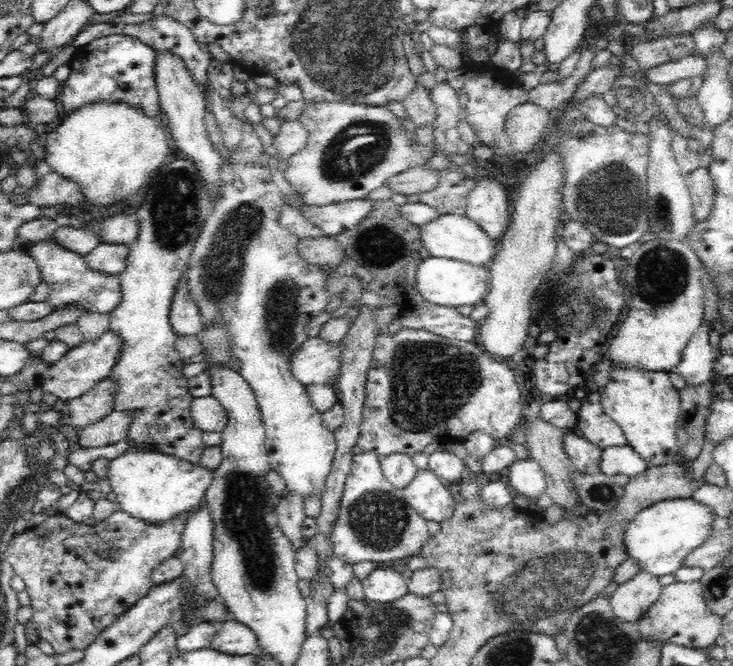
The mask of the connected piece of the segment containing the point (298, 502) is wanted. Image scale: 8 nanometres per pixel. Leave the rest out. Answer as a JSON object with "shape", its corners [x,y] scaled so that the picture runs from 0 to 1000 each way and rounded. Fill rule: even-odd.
{"shape":[[[393,737],[392,743],[387,743],[377,761],[375,770],[379,776],[379,790],[382,796],[387,799],[387,803],[393,806],[398,823],[404,829],[413,817],[415,808],[412,808],[412,782],[417,778],[419,772],[415,769],[415,748],[401,740],[401,737]]]}

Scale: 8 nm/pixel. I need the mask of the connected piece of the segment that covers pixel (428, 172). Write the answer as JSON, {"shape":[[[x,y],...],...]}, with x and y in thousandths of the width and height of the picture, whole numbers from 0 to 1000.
{"shape":[[[580,248],[559,252],[531,270],[527,270],[527,281],[538,290],[551,293],[576,293],[595,282],[600,273],[600,257],[583,252]]]}

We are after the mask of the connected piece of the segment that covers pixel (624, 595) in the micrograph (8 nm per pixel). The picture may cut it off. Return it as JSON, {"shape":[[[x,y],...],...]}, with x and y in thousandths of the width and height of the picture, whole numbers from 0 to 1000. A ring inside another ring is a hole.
{"shape":[[[870,859],[857,874],[843,878],[832,898],[840,928],[849,934],[869,935],[876,922],[900,898],[903,884],[898,865]]]}

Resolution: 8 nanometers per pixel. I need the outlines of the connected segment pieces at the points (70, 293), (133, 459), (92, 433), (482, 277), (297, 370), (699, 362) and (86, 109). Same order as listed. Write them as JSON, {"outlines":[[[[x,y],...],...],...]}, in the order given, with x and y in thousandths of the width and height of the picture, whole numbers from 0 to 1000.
{"outlines":[[[[71,357],[55,365],[44,365],[38,380],[48,390],[55,404],[59,423],[67,428],[70,435],[65,444],[65,456],[71,458],[71,467],[79,468],[94,461],[117,468],[156,467],[165,453],[165,428],[160,411],[131,408],[116,398],[116,384],[101,381],[80,366],[74,365]]],[[[177,671],[166,685],[150,691],[146,718],[166,767],[202,787],[226,787],[248,769],[258,775],[259,769],[273,763],[291,709],[233,682]]],[[[156,616],[142,628],[119,637],[106,653],[106,670],[112,673],[136,673],[153,670],[173,658],[173,646],[180,634],[179,616]]],[[[584,386],[569,402],[568,434],[587,456],[598,461],[625,462],[649,459],[659,455],[667,434],[667,404],[663,399],[638,396],[611,387]]],[[[435,505],[420,508],[394,541],[398,565],[409,577],[454,577],[461,580],[465,548],[462,514],[449,517]]],[[[958,477],[955,492],[947,498],[941,514],[933,521],[930,541],[918,553],[920,562],[926,562],[941,580],[955,580],[975,563],[973,544],[977,527],[966,512],[971,492]]],[[[128,153],[89,171],[75,185],[74,192],[64,201],[60,219],[63,233],[59,240],[68,251],[68,257],[112,281],[109,287],[117,305],[126,309],[150,309],[166,300],[177,300],[199,276],[205,261],[221,249],[224,237],[232,228],[232,204],[222,176],[205,177],[194,171],[190,162],[171,153]]]]}

